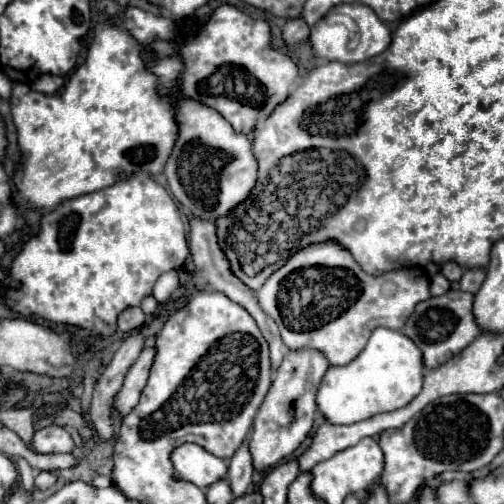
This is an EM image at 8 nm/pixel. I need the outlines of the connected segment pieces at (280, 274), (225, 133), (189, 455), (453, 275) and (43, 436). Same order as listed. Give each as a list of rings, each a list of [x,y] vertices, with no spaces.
[[[322,241],[290,255],[286,265],[276,269],[266,279],[258,291],[258,301],[262,309],[278,323],[282,341],[290,349],[314,347],[328,357],[330,365],[346,365],[364,349],[366,339],[376,327],[384,325],[388,329],[402,329],[418,301],[430,299],[430,279],[424,273],[426,271],[422,267],[402,267],[390,273],[370,275],[360,269],[350,251],[338,245],[338,241]]]
[[[192,99],[178,103],[176,119],[180,137],[164,169],[170,191],[190,215],[202,221],[216,221],[230,213],[234,205],[246,201],[256,185],[258,163],[252,155],[252,141],[242,133],[234,133],[232,125],[218,111]]]
[[[194,443],[178,445],[174,453],[170,453],[170,461],[180,479],[190,481],[198,487],[208,487],[214,481],[224,479],[228,471],[222,459],[218,459],[216,455],[204,451],[200,445]]]
[[[448,261],[446,265],[442,265],[442,275],[448,279],[448,281],[458,281],[462,277],[462,267],[454,261]]]
[[[48,425],[34,433],[34,447],[38,453],[72,453],[74,441],[64,427]]]

